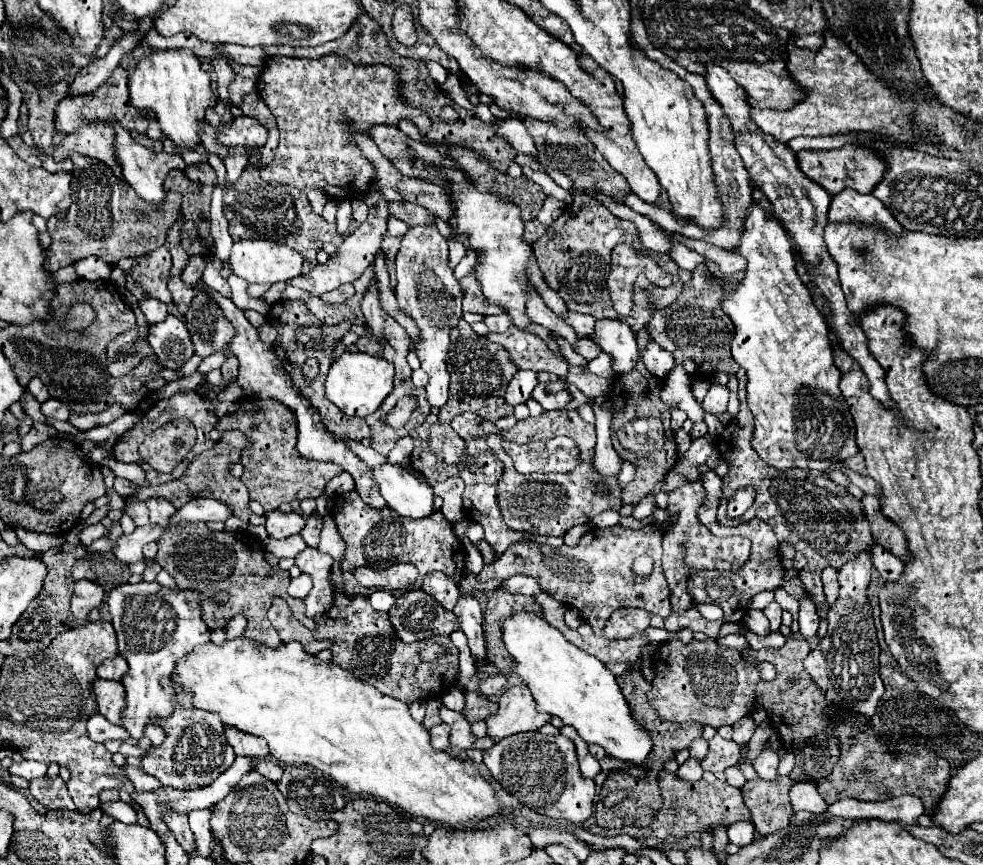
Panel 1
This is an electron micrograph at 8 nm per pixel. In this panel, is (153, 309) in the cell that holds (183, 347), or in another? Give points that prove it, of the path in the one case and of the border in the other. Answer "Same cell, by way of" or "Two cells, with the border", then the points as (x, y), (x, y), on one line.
Two cells, with the border (150, 323), (163, 322), (163, 320), (168, 316), (168, 314)

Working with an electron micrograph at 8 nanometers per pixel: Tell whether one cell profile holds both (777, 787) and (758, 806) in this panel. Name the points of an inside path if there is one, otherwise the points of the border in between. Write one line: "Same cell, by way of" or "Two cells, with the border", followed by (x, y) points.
Same cell, by way of (770, 807)

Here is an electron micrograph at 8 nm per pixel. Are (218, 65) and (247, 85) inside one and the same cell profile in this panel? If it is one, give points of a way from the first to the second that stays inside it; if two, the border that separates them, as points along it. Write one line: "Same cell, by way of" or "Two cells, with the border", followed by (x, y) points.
Two cells, with the border (233, 102), (233, 99), (230, 95), (230, 85), (237, 79), (238, 75)

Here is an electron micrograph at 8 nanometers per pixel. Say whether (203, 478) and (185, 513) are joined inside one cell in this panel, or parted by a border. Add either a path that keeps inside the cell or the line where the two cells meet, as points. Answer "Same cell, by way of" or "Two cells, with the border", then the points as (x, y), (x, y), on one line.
Two cells, with the border (176, 509), (182, 508), (182, 505), (185, 505), (187, 502), (190, 502), (193, 498), (205, 497), (229, 503), (234, 508), (232, 514)

